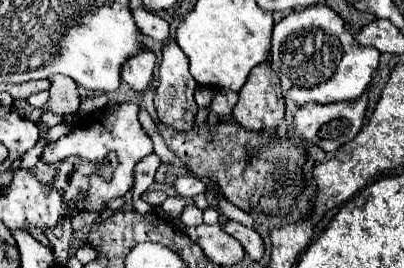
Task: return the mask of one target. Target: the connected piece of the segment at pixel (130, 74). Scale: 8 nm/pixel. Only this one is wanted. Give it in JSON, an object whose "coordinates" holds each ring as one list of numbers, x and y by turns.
{"coordinates":[[144,48,144,52,128,58,126,64,122,66,122,80,128,82,130,88,138,92,150,88,154,80,154,54,148,48]]}

